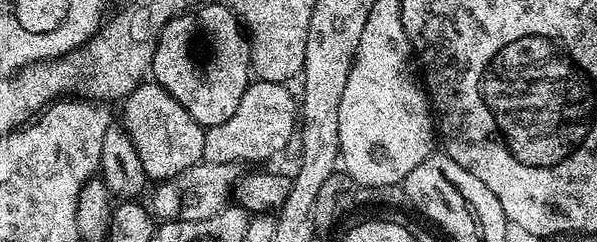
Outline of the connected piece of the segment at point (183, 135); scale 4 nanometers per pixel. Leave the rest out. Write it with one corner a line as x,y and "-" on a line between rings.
153,80
143,81
126,95
121,106
121,125
140,156
147,179
172,178
203,161
206,130
163,86

